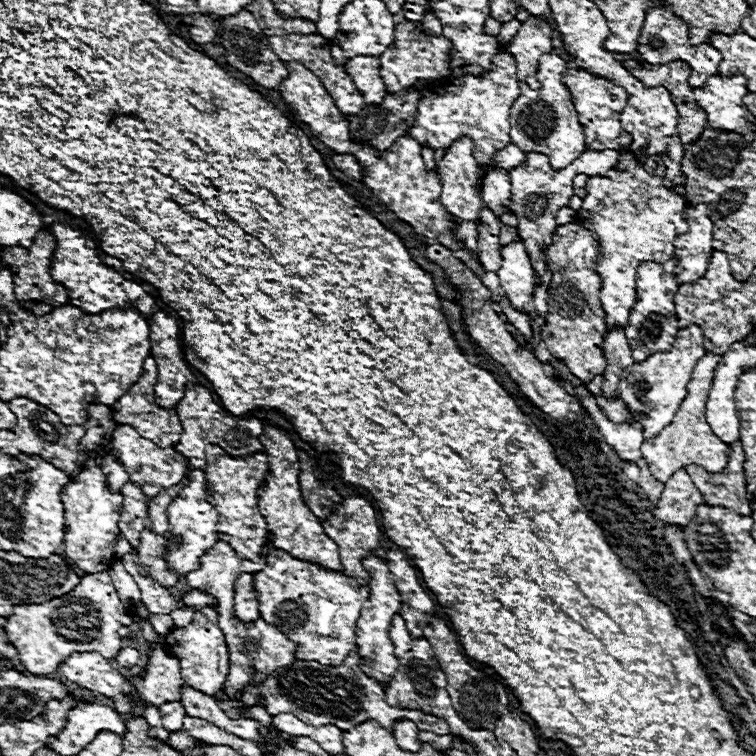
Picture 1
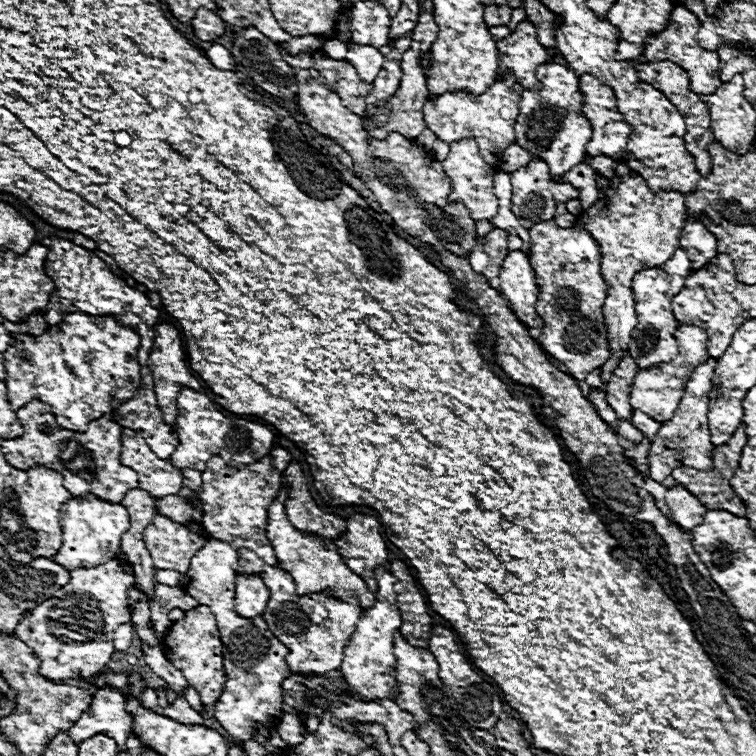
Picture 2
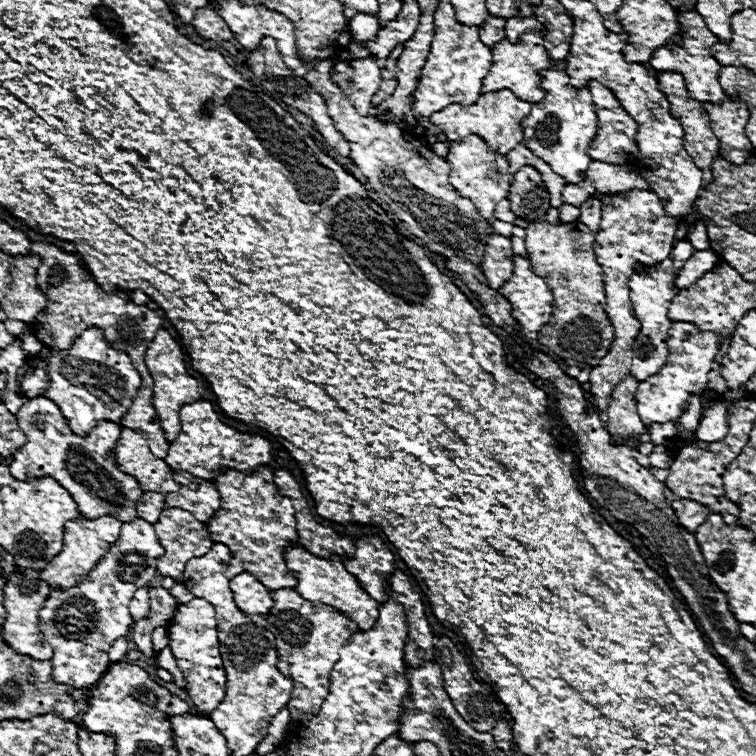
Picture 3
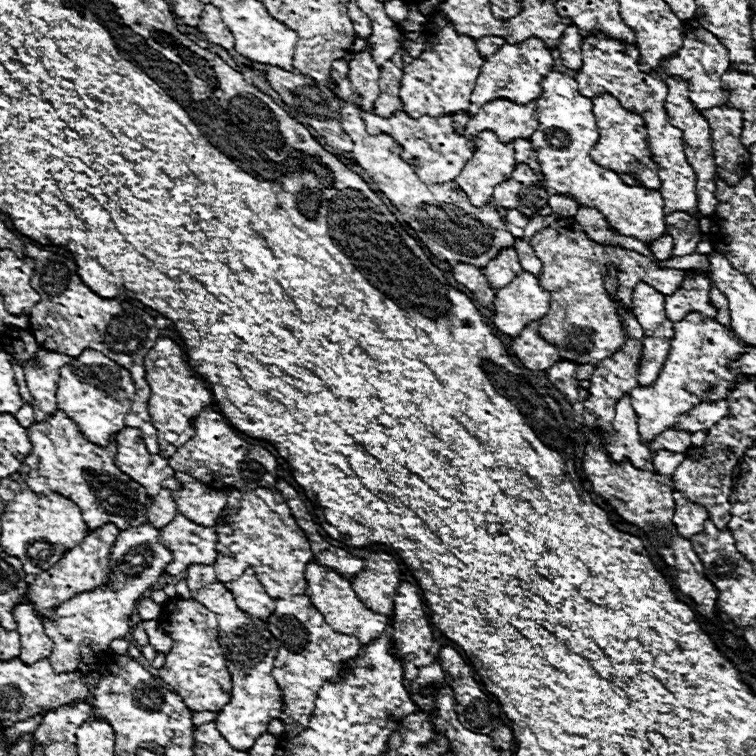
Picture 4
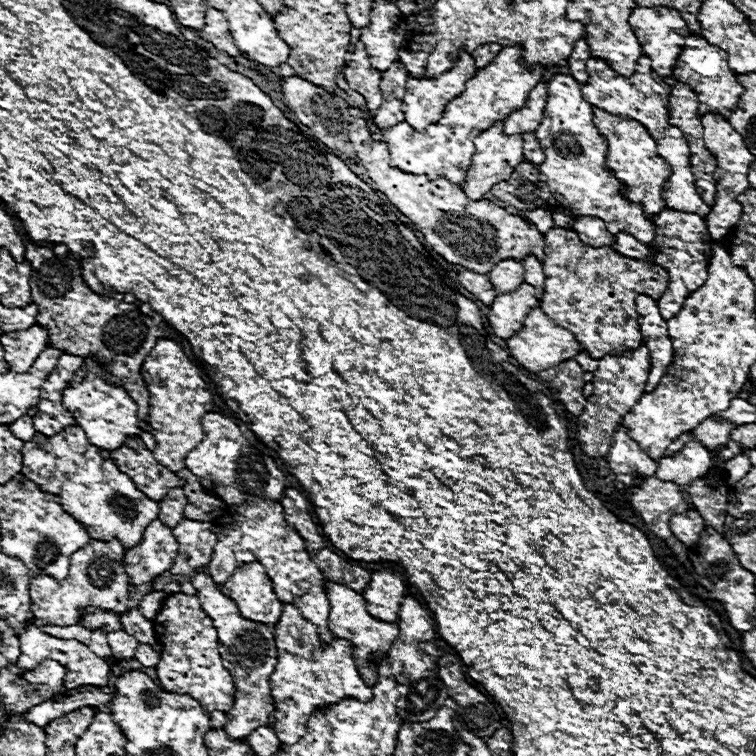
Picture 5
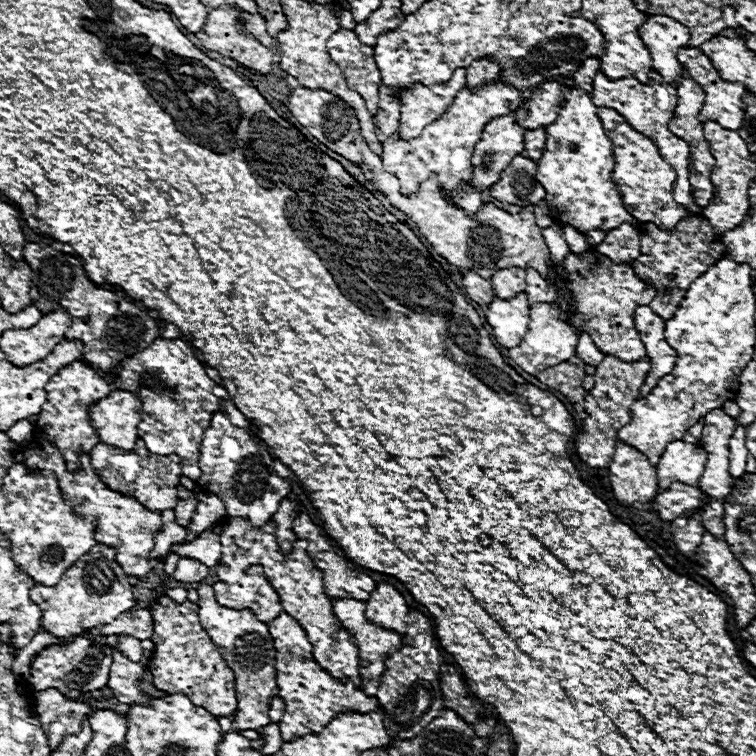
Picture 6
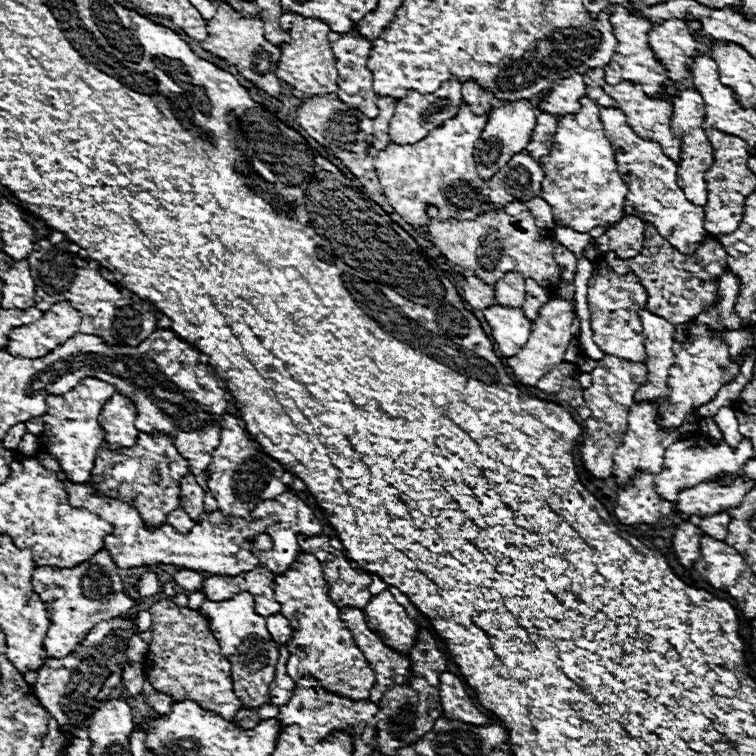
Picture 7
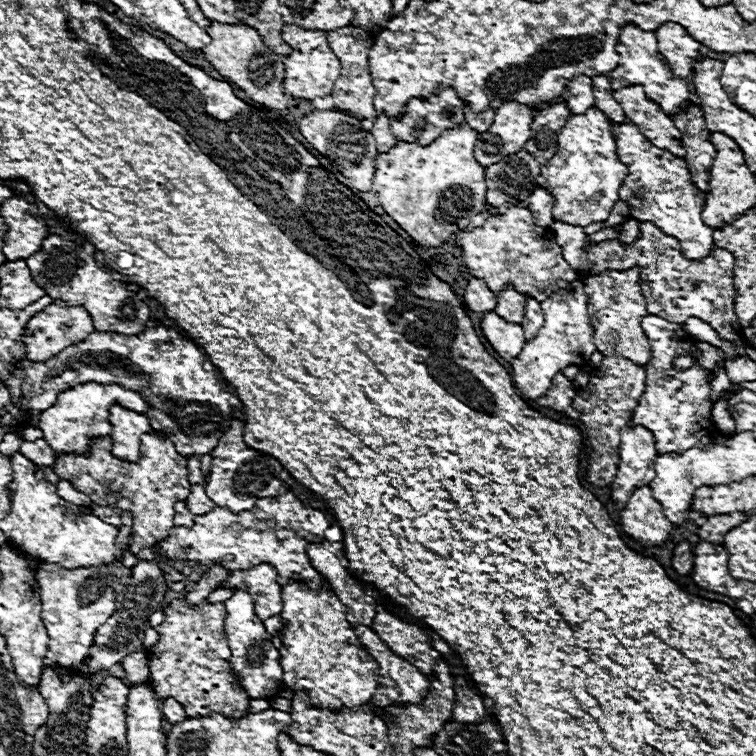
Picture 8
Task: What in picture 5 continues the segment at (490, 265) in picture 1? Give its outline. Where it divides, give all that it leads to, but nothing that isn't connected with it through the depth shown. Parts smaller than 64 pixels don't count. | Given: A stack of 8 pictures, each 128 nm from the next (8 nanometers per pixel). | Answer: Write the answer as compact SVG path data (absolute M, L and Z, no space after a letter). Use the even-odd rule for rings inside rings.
M510 258L498 262L486 276L498 294L506 294L520 286L520 282L524 282L524 268L518 260Z

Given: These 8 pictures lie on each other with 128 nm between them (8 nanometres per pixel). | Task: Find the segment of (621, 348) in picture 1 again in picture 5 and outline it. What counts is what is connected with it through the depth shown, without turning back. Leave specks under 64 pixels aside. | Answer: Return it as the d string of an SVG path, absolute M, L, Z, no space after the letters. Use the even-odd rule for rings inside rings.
M620 422L614 434L614 442L612 448L606 454L606 462L610 466L610 470L618 476L618 482L622 484L634 484L628 476L638 472L642 478L648 478L656 472L656 464L654 460L640 450L640 446L630 438L628 428Z

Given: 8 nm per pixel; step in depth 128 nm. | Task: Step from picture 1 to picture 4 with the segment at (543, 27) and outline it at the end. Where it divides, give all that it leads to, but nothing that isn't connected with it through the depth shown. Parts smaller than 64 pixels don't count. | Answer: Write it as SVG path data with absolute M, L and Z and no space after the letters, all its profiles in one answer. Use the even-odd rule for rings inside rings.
M528 38L520 44L504 44L492 56L484 60L484 66L476 78L476 86L472 90L472 102L466 110L470 116L478 112L484 102L496 98L508 98L512 102L528 104L540 98L540 82L544 74L552 70L552 50L540 38Z

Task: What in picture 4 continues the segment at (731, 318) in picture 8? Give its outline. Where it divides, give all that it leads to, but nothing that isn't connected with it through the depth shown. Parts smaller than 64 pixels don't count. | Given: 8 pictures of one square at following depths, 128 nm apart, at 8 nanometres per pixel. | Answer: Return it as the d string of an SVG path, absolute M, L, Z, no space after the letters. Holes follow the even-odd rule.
M676 212L676 214L666 216L666 234L674 238L672 256L692 254L694 246L700 242L700 236L702 236L698 218L686 212ZM688 276L680 290L666 298L666 310L670 322L682 320L688 312L700 312L704 318L716 318L718 310L710 302L710 278Z

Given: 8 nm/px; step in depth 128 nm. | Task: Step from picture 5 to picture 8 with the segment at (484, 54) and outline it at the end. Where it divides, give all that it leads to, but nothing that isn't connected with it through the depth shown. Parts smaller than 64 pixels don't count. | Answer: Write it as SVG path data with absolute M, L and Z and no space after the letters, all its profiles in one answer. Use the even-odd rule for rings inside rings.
M470 110L470 112L466 112L466 122L478 132L488 130L492 120L494 120L494 110L486 110L486 112L472 112Z

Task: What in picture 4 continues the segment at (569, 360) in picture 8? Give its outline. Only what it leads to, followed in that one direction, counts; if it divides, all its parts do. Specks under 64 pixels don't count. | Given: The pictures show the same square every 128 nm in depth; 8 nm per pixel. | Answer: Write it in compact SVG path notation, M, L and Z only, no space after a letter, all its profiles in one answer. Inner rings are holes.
M532 322L532 326L526 326L522 334L512 340L514 354L528 370L546 370L560 360L556 348L538 336L538 326L540 322Z

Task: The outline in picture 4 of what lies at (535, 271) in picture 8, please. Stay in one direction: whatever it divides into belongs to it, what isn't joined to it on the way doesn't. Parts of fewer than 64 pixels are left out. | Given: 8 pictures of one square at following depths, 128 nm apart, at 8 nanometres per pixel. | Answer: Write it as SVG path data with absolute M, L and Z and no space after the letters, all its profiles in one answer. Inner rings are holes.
M342 100L340 102L340 124L342 130L352 138L352 142L356 144L356 164L362 166L366 170L366 174L376 182L376 188L380 192L384 192L388 196L388 200L402 212L402 216L406 218L404 222L416 230L416 234L420 234L420 242L436 256L442 258L446 262L472 262L472 266L480 266L484 268L504 246L514 246L514 236L506 230L504 220L498 216L498 212L492 206L484 206L484 208L476 208L468 202L468 196L464 196L464 192L454 184L454 182L442 182L442 184L424 184L416 170L414 164L416 160L408 162L402 158L402 146L390 136L390 134L368 134L366 124L360 116L360 110L354 102Z

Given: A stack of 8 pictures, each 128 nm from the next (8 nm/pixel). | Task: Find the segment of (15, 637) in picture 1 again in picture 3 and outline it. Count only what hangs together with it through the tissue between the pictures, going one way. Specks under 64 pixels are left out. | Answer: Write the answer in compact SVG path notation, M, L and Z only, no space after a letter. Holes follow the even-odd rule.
M136 518L124 524L120 538L112 544L108 554L104 554L76 588L52 590L40 610L40 632L54 648L50 660L54 682L88 688L100 680L110 662L106 650L116 638L126 636L132 630L134 620L128 612L128 602L138 588L148 586L150 580L156 578L156 558L160 554L164 554L164 548L152 530L152 524Z

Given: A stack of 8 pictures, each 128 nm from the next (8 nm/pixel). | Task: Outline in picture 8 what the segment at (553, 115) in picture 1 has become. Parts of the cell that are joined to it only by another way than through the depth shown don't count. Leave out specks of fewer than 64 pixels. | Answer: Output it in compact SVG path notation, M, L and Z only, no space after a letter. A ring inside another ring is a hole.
M596 106L588 108L586 114L572 114L564 130L558 134L556 154L542 166L540 176L544 178L544 188L552 194L554 220L570 226L588 226L594 222L604 222L614 204L620 200L618 190L626 178L628 170L620 164L616 156L616 138L610 132L610 120Z

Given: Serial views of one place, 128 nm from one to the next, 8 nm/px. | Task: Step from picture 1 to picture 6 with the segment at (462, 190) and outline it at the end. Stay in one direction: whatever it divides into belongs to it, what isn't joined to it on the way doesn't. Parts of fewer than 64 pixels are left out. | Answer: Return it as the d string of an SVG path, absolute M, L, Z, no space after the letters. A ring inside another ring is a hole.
M514 112L492 118L492 122L484 126L482 138L472 152L472 184L476 190L482 192L500 180L500 174L510 166L512 158L522 154L524 134L526 130L514 122Z

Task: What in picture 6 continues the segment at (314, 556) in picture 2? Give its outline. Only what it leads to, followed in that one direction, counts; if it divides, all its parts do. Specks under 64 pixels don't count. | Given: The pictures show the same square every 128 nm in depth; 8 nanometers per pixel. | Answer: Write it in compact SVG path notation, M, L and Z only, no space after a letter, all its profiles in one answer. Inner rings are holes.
M334 598L332 600L332 610L334 616L342 622L342 626L346 628L346 632L358 642L358 664L360 664L360 680L362 680L362 690L368 696L376 696L378 684L380 684L380 676L384 672L384 660L388 656L392 656L394 652L398 652L402 648L402 636L394 630L376 626L372 622L366 620L366 602L362 600L354 600L354 598Z

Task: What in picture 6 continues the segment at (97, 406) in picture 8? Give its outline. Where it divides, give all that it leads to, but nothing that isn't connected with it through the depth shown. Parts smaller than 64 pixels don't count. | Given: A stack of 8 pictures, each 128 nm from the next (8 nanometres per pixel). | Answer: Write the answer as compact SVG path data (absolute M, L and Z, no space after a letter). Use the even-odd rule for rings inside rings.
M80 360L60 368L60 372L48 382L46 404L42 406L42 412L38 414L38 422L36 422L36 436L48 442L56 442L58 450L66 456L64 460L70 470L80 468L78 450L90 452L98 444L96 432L88 418L88 406L96 402L96 398L104 398L104 394L110 394L110 392L112 392L112 386L100 374L96 374L96 370L90 364Z

